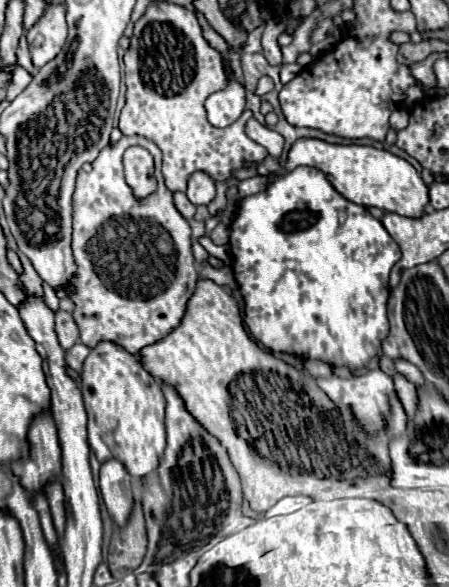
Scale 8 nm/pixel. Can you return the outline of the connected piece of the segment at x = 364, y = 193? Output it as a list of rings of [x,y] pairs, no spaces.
[[[298,140],[286,162],[286,170],[292,170],[296,166],[314,166],[322,170],[330,184],[350,202],[360,206],[374,206],[386,212],[394,212],[406,218],[420,218],[426,214],[426,206],[430,204],[428,186],[424,184],[418,170],[406,162],[404,158],[398,158],[390,154],[388,150],[374,148],[374,146],[358,146],[358,144],[328,144],[322,140]]]

